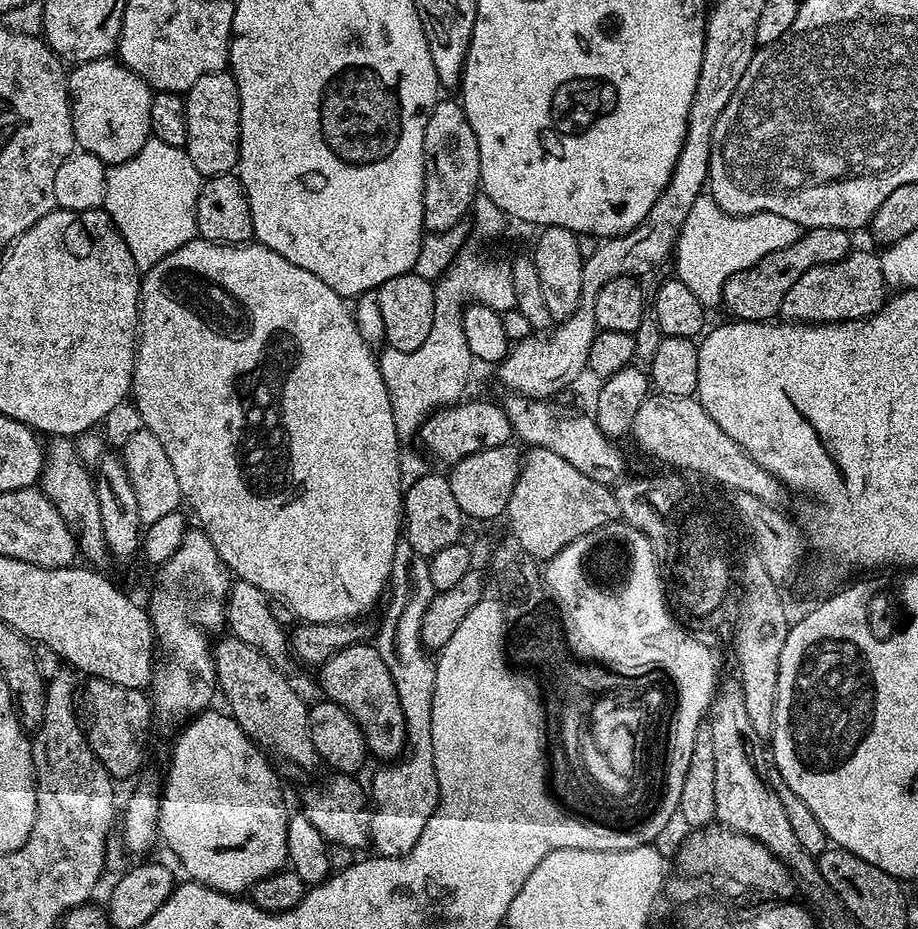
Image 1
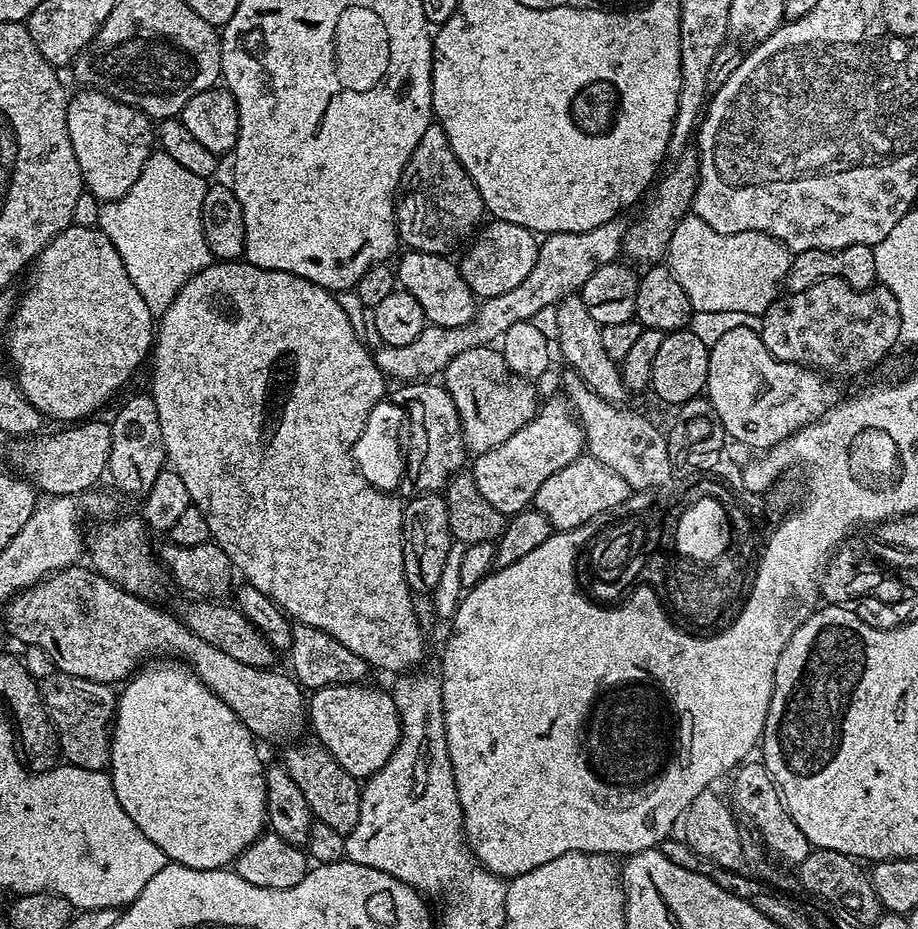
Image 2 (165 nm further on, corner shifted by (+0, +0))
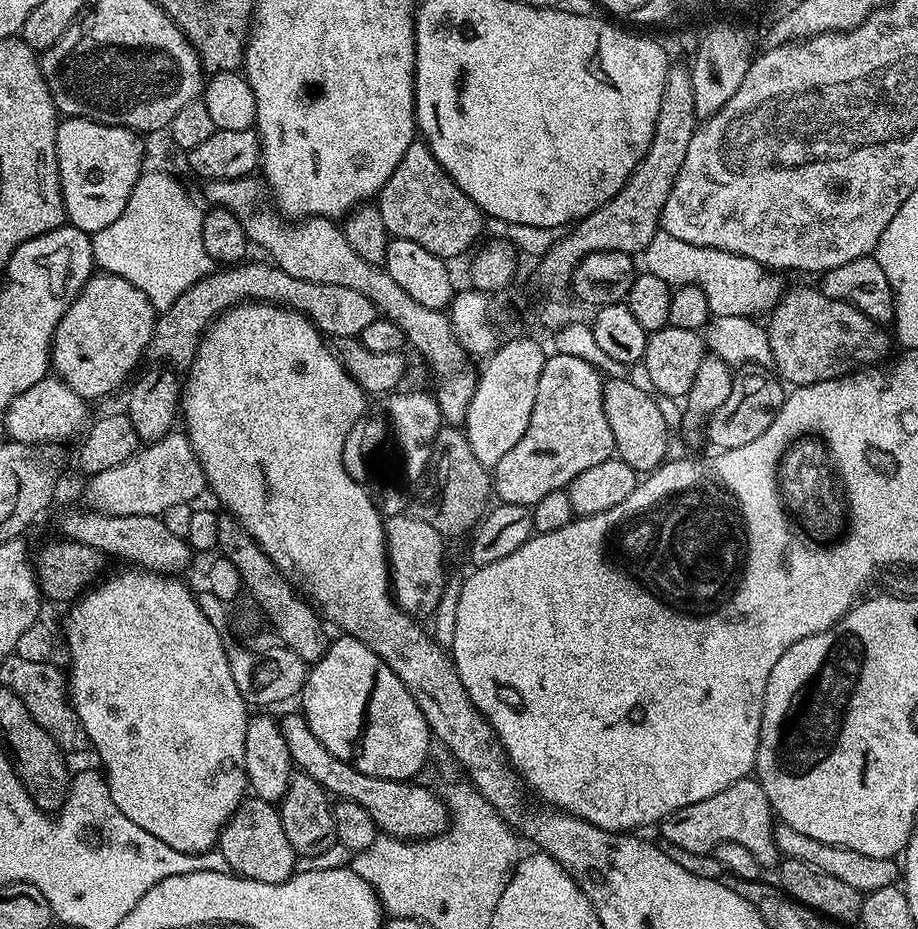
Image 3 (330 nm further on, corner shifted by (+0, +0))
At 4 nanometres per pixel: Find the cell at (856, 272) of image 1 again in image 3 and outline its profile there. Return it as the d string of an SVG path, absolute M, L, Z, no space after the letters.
M812 288L785 291L779 303L769 313L769 322L766 322L774 366L785 383L793 387L816 385L818 382L836 380L855 371L873 367L888 358L886 356L890 346L892 347L892 340L889 333L887 336L884 332L886 330L883 325L876 324L868 315L862 314L844 300L826 298L820 289Z

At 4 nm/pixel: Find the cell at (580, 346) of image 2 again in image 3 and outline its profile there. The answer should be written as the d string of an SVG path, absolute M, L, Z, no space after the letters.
M628 378L605 379L606 422L610 422L610 430L614 430L615 455L618 459L626 462L626 466L630 466L638 474L647 474L669 459L668 420L660 409L661 401L647 387L639 388L630 381Z

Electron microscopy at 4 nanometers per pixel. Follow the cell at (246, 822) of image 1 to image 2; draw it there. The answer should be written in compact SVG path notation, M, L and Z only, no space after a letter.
M171 663L161 664L164 664L161 668L141 667L119 689L116 718L112 726L112 762L110 765L114 794L118 794L118 802L122 802L122 810L126 810L126 814L130 814L130 818L134 818L134 826L138 826L142 830L142 834L146 834L146 838L150 838L150 842L154 842L154 846L161 848L171 863L190 866L198 870L227 869L239 858L242 850L246 850L246 846L253 844L265 831L268 818L266 814L266 778L264 777L266 764L260 761L260 752L256 749L258 747L256 737L236 717L234 710L230 710L230 706L226 706L226 702L222 702L222 698L214 695L187 667L171 668L168 665Z

